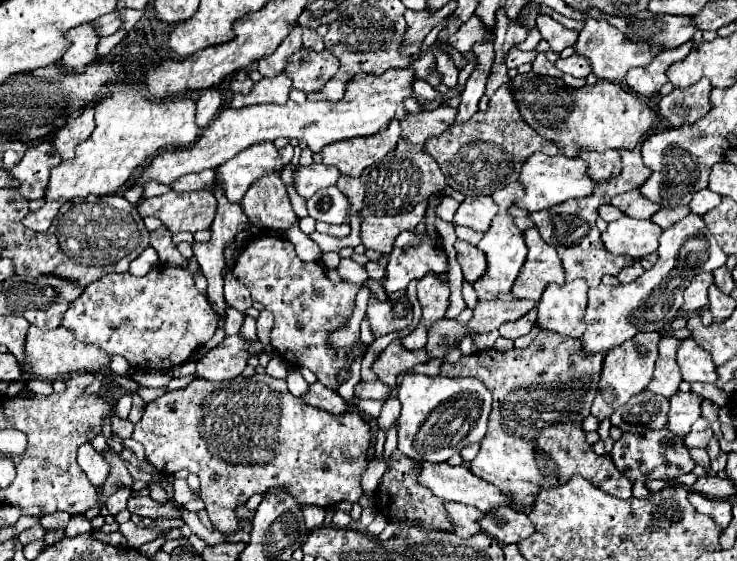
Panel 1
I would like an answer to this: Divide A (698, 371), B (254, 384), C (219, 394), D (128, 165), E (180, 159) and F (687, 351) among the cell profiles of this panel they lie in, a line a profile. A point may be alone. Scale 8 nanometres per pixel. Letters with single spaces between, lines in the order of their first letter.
A F
B C
D
E

